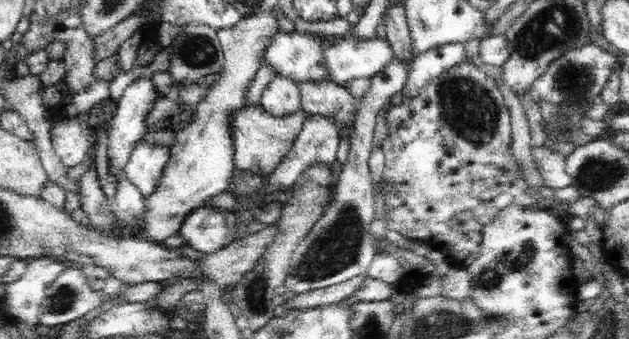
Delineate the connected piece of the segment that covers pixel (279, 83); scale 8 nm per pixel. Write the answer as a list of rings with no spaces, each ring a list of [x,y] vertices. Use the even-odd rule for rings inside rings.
[[[274,75],[259,102],[268,115],[281,117],[288,116],[302,109],[300,101],[299,83],[282,75]]]

